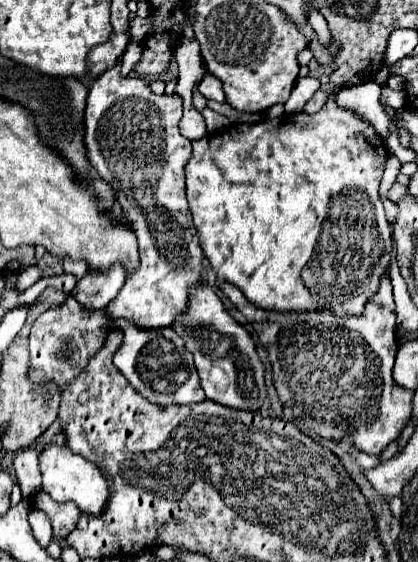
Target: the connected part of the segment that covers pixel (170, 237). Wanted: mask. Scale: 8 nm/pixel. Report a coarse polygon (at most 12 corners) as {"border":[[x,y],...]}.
{"border":[[120,63],[90,85],[86,147],[140,267],[106,311],[184,313],[204,271],[184,193],[182,99]]}

